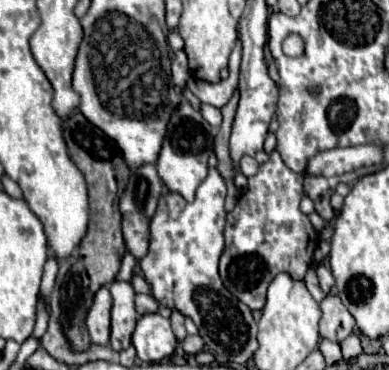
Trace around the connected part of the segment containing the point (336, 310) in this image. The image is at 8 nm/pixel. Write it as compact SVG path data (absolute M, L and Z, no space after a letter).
M328 295L320 303L320 309L322 309L322 319L320 319L320 337L322 339L340 343L354 331L356 327L354 317L350 315L350 311L346 311L340 297Z

